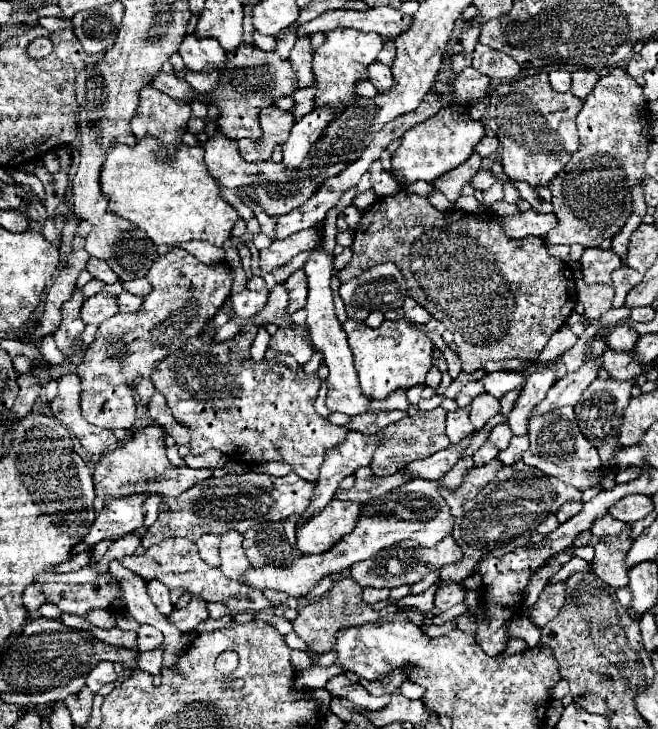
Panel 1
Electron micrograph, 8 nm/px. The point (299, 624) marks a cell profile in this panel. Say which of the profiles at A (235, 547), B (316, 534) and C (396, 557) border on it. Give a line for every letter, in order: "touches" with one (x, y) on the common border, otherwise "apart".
A: apart
B: apart
C: touches (354, 581)

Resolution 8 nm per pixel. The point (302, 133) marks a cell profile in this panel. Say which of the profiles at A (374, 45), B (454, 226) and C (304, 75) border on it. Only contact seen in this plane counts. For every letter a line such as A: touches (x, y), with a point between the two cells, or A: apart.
A: touches (326, 105)
B: apart
C: apart

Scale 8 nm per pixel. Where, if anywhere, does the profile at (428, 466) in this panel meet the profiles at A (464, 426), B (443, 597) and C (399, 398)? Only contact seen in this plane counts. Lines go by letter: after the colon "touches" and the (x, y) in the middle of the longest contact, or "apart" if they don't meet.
A: touches (460, 440)
B: apart
C: apart

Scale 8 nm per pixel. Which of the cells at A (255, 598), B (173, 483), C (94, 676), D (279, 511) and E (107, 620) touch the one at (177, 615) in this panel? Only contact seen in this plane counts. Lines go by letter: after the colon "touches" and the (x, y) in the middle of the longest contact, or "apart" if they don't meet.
A: touches (199, 597)
B: apart
C: apart
D: apart
E: apart

